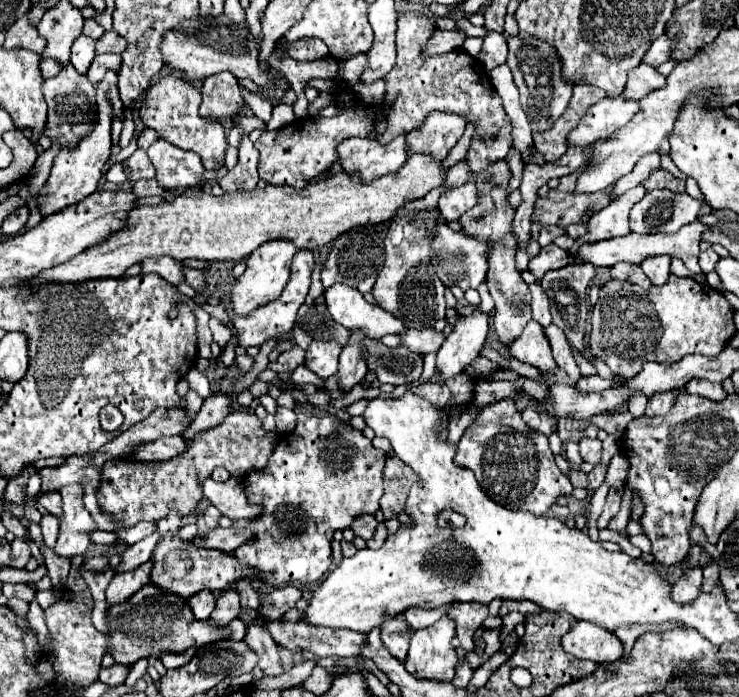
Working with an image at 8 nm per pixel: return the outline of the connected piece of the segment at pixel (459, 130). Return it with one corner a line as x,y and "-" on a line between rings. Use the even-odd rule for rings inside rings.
431,112
425,122
407,134
409,154
429,152
435,158
443,160
449,150
463,136
467,118
451,112

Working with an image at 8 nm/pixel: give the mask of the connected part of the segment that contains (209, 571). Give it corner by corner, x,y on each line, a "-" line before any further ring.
169,510
167,518
159,520
159,524
157,524
161,540
151,556
151,560
155,562
153,572
151,572
153,584
157,584
159,588
173,592
181,598
189,598
201,590
211,590
211,592
231,590
243,578
249,578
251,582
263,582
263,574
259,574
259,570
251,570
251,566
243,566
243,562
239,562
239,558
235,558
233,554
227,554
221,550
189,546
185,540
181,540
178,535
178,531
182,527
181,520
177,510

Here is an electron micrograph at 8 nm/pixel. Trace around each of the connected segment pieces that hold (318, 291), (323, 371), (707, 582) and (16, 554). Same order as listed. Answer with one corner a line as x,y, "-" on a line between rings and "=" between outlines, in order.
321,264
319,266
315,266
315,270
313,270
313,276
311,276
311,288
309,288
309,294
307,294
307,304
313,304
313,300
317,298
317,296
321,296
323,294
323,284
321,284
321,278
319,278
319,274
321,274
=
313,340
309,350
307,350
307,360
305,360
305,366
309,370
313,370
319,378
329,378
337,372
337,360
339,360
339,354
341,354
341,346
339,342
319,342
319,340
=
711,560
705,568
703,568
703,590
711,590
713,584
719,582
719,564
715,560
=
15,538
11,542
11,566
13,568
23,568
27,560
31,558
31,548
25,538

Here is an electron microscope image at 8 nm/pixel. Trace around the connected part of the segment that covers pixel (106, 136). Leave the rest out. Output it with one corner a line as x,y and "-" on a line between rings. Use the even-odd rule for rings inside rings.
107,70
105,78
97,84
97,94
95,94
97,116
95,116
95,126
93,126
91,134
79,138
79,142
75,146
61,148
61,152
55,156
55,162
53,162
53,168
51,168
51,176
49,176
47,184
45,184
45,188
41,190
41,198
39,198
39,208
41,208
43,216
59,212
65,206
75,204
75,202
83,200
85,196
93,194
99,188
101,168
105,166
107,158
111,156
113,106
111,106
111,100
109,100
109,88
117,84
117,78
119,78
119,70

